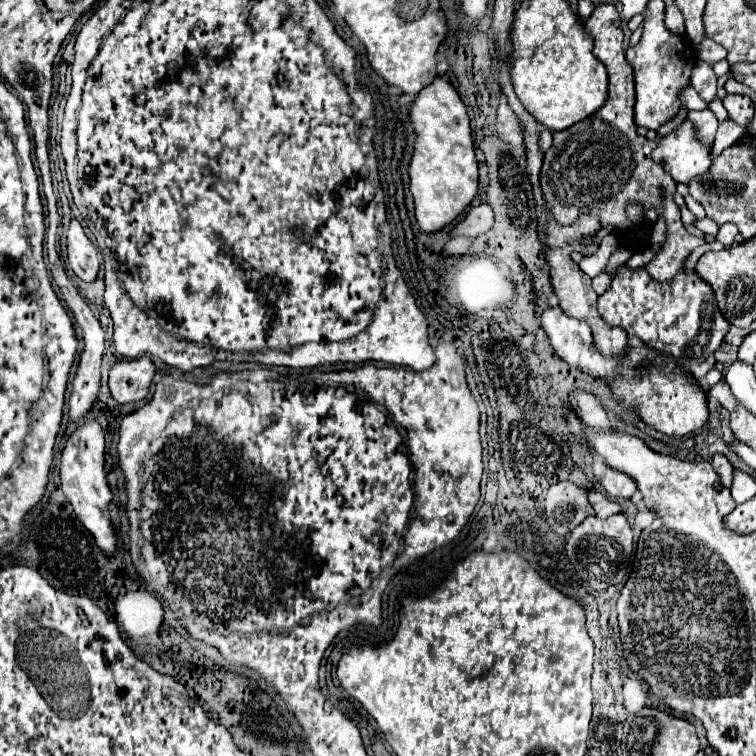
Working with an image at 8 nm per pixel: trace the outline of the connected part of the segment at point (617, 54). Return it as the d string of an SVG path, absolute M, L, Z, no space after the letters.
M601 4L593 10L591 18L585 22L585 30L593 36L595 48L593 54L599 58L609 74L609 96L605 104L591 114L589 118L573 124L567 130L553 132L553 144L545 152L539 184L543 190L545 206L549 216L557 224L573 224L579 216L589 214L597 216L601 226L617 228L617 236L631 244L633 248L651 248L653 224L645 216L639 220L629 220L627 206L637 204L643 212L655 208L657 216L663 218L667 234L663 246L655 252L653 260L643 266L657 282L673 280L685 266L687 256L706 244L705 238L689 234L681 222L681 210L675 204L675 182L671 176L665 176L659 164L653 164L651 150L655 142L637 134L635 124L635 92L633 92L633 68L625 60L623 52L623 32L621 18L613 4Z

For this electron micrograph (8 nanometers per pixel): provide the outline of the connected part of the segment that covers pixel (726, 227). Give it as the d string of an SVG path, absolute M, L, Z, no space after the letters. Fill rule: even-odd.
M726 223L719 228L716 240L722 242L725 248L729 248L739 233L737 226L733 223Z

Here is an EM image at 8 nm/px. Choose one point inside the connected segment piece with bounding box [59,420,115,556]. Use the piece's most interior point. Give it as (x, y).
(83, 481)

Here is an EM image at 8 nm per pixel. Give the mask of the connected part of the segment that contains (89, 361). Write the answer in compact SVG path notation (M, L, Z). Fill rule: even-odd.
M65 280L65 282L57 282L57 284L59 284L59 290L61 290L61 296L63 296L65 304L67 304L69 310L73 312L79 328L83 330L83 344L85 344L85 346L83 346L83 352L81 352L81 358L79 358L79 368L77 368L77 372L75 372L75 376L73 376L73 384L71 384L73 388L71 388L71 398L69 398L69 416L71 416L71 420L75 420L75 418L85 416L85 412L93 406L93 402L95 402L95 398L97 398L99 382L101 382L101 372L99 372L99 368L101 368L105 334L103 334L103 328L99 326L97 318L93 316L91 308L87 306L87 302L79 296L77 288L75 288L71 282L67 282L67 280Z

